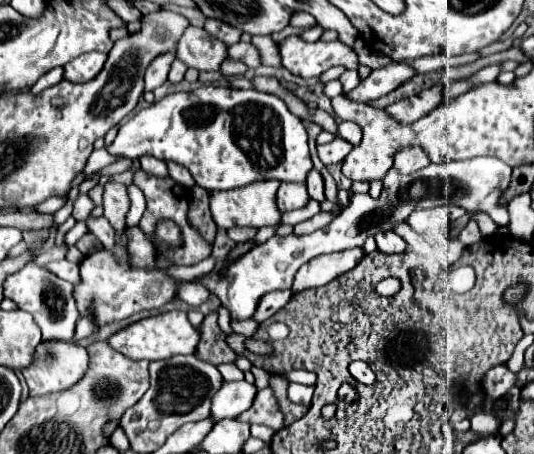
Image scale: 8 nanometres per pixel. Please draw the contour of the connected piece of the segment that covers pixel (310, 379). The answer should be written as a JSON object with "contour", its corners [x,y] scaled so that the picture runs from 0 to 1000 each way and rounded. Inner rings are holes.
{"contour":[[[539,817],[539,822],[528,822],[524,830],[532,830],[536,839],[543,839],[543,844],[569,844],[569,848],[588,848],[592,844],[592,826],[588,822],[581,822],[581,817]]]}

